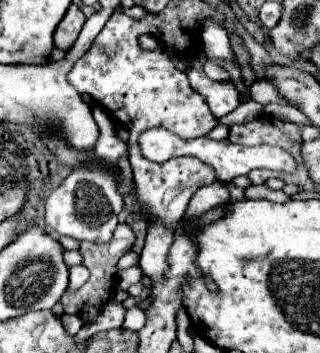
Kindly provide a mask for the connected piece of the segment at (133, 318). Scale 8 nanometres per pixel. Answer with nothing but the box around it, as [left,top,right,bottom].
[124,306,146,330]

